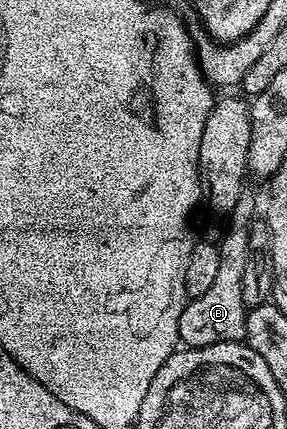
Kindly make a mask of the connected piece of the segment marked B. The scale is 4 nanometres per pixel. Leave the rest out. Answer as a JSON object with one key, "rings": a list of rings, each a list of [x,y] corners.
{"rings":[[[245,193],[237,201],[237,205],[231,210],[227,232],[223,240],[218,240],[219,260],[217,261],[217,274],[213,276],[213,286],[201,293],[201,297],[190,300],[181,313],[179,322],[179,337],[187,347],[208,347],[214,343],[225,343],[228,341],[239,341],[247,333],[247,312],[249,308],[241,301],[241,273],[245,273],[245,257],[249,257],[249,233],[251,225],[256,218],[255,199],[251,193]]]}

